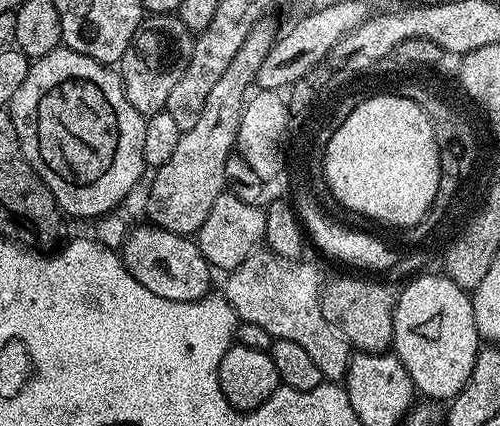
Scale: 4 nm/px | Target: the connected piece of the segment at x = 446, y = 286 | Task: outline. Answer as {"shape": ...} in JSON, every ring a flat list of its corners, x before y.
{"shape":[[439,273,439,275,425,275,420,274,418,277,412,278,407,288,403,292,398,292,395,300,395,312,393,313,393,337,395,338,393,344,394,354,398,355,399,360,405,365,405,369,409,373,409,377,415,383,416,392,420,396,426,397,431,401,450,401,455,398,457,393,461,393,461,389,465,385,465,381,469,381,469,373,473,373,473,365,475,358,479,355,481,350,481,336,475,318,473,317,473,305,471,304,471,295,466,291,462,291,454,281,447,278,446,274]]}

